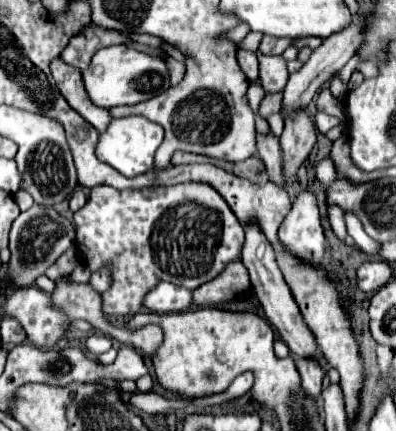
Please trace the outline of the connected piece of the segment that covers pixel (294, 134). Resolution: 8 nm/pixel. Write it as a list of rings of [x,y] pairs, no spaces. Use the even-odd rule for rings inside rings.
[[[299,112],[295,120],[285,122],[285,130],[281,134],[281,154],[283,154],[283,176],[291,180],[299,166],[309,158],[315,142],[317,132],[313,122],[305,112]]]

